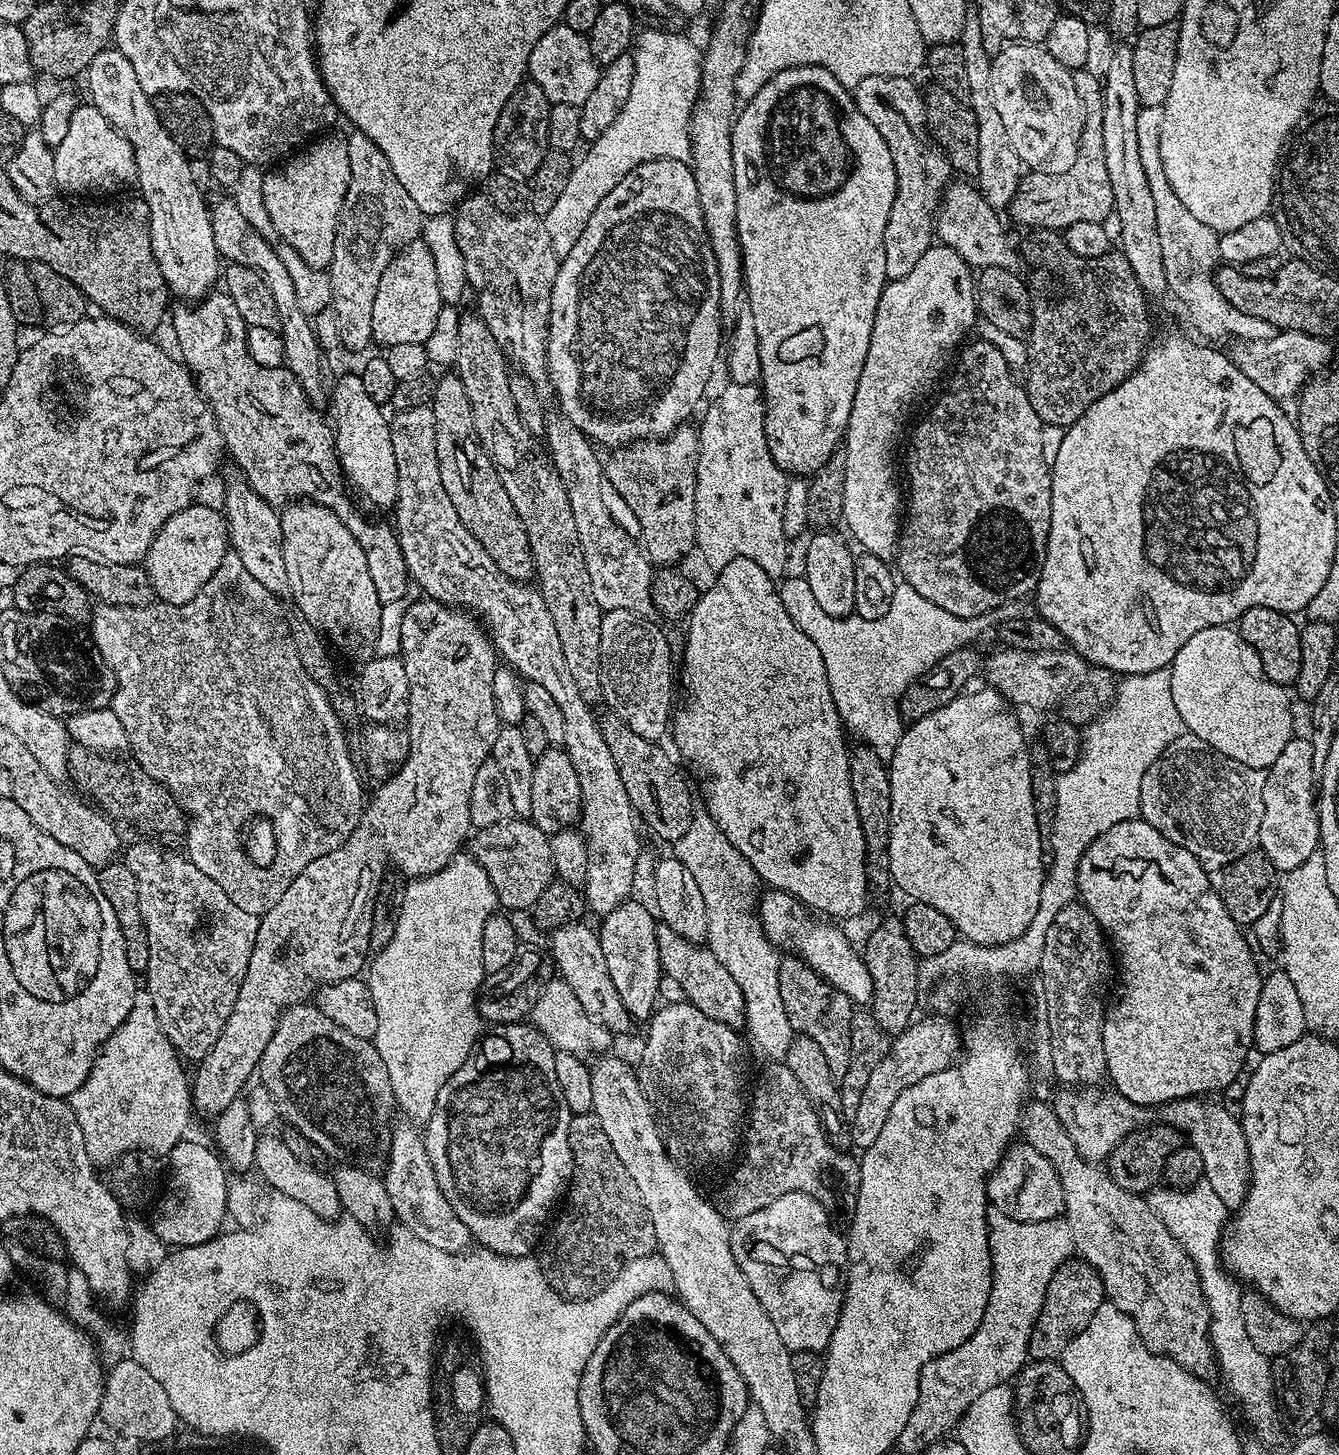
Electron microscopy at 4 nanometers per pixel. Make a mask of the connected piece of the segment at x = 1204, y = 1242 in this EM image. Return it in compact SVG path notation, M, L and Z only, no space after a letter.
M1201 1182L1189 1188L1170 1188L1160 1186L1151 1193L1150 1203L1156 1209L1156 1213L1162 1218L1166 1230L1178 1238L1178 1242L1186 1254L1194 1262L1198 1270L1198 1278L1202 1282L1202 1292L1208 1299L1208 1309L1210 1310L1210 1330L1208 1337L1212 1343L1212 1352L1216 1355L1216 1367L1218 1376L1224 1379L1226 1387L1232 1391L1234 1399L1240 1403L1240 1408L1244 1411L1244 1416L1256 1428L1276 1428L1280 1424L1281 1409L1278 1407L1276 1393L1274 1391L1274 1381L1272 1378L1272 1366L1269 1357L1263 1356L1250 1342L1250 1337L1246 1335L1246 1325L1242 1319L1242 1288L1239 1283L1226 1271L1220 1262L1220 1238L1230 1219L1230 1209L1224 1205L1222 1198L1214 1194L1207 1182Z

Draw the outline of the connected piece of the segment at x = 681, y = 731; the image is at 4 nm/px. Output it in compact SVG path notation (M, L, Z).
M734 558L725 568L719 569L717 576L720 577L708 589L705 587L701 591L700 601L696 603L691 616L687 617L686 620L686 625L688 624L688 641L684 644L684 705L681 708L679 705L673 711L670 721L670 736L671 739L676 739L676 748L680 751L681 756L679 756L679 759L685 765L688 763L700 775L700 788L704 791L704 804L708 807L705 808L707 815L711 816L712 820L722 830L722 834L726 834L729 842L746 857L752 869L756 871L757 877L763 883L764 880L768 883L767 887L769 889L790 894L813 913L823 914L825 917L835 918L837 921L844 920L847 916L860 916L864 912L864 907L868 904L868 896L870 897L868 871L866 870L866 838L862 838L862 822L858 822L858 810L854 806L854 790L850 790L850 770L848 769L850 748L849 745L844 745L846 729L838 714L838 710L834 706L834 698L830 694L830 682L826 678L826 662L822 662L822 654L818 654L818 646L814 646L814 642L810 638L806 638L806 634L802 634L802 630L798 630L798 626L794 626L794 621L790 619L790 614L786 614L786 606L782 606L782 598L778 591L777 581L773 577L768 576L766 570L762 570L762 566L758 566L758 562L754 562L750 558Z

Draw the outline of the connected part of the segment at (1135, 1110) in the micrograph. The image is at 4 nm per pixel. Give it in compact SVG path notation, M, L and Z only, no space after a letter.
M1060 1090L1054 1099L1054 1107L1062 1126L1066 1126L1066 1134L1070 1134L1070 1142L1078 1146L1078 1154L1089 1162L1107 1161L1109 1154L1138 1128L1145 1127L1153 1119L1151 1107L1130 1102L1122 1093L1115 1090Z

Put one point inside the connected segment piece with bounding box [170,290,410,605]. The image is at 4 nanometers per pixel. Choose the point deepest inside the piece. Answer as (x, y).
(283, 447)

